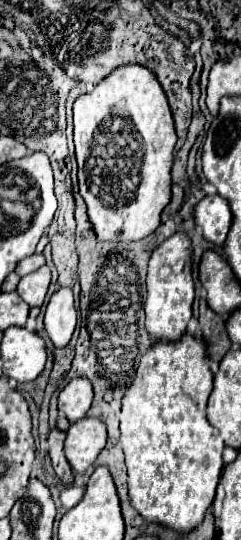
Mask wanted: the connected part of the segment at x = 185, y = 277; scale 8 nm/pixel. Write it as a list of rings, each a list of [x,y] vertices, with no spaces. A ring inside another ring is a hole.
[[[176,231],[172,237],[164,239],[150,257],[148,277],[146,277],[148,297],[144,303],[146,311],[146,329],[154,341],[166,339],[176,341],[182,333],[186,333],[186,325],[192,317],[192,301],[194,301],[194,281],[192,281],[192,241],[184,231]],[[168,265],[172,273],[166,279],[158,277],[158,271]]]

